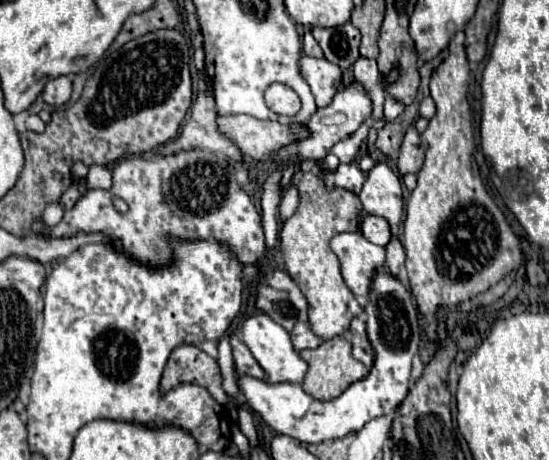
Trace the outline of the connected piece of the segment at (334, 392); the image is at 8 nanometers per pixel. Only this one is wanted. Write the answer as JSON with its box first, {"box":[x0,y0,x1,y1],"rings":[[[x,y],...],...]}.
{"box":[299,336,369,400],"rings":[[[343,336],[327,340],[319,348],[315,348],[315,350],[301,350],[299,354],[309,364],[303,388],[305,388],[305,392],[309,396],[313,396],[317,400],[337,398],[339,394],[343,394],[343,390],[347,390],[347,386],[351,386],[351,382],[363,380],[367,376],[367,370],[369,370],[367,366],[363,366],[359,360],[353,358],[353,354],[351,354],[351,342],[345,340]]]}

